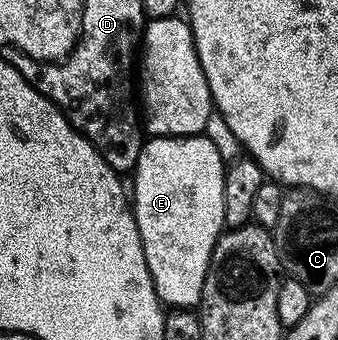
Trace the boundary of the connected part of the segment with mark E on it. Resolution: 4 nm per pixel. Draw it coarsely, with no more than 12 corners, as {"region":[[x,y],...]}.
{"region":[[204,133],[149,138],[130,206],[157,300],[192,309],[224,226]]}

